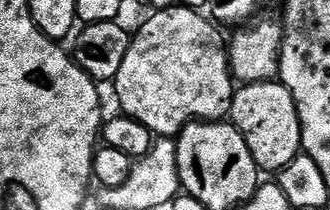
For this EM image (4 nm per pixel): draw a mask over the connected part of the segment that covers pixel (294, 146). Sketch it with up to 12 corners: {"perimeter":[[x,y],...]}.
{"perimeter":[[282,83],[236,88],[233,124],[260,170],[300,156],[297,103]]}

